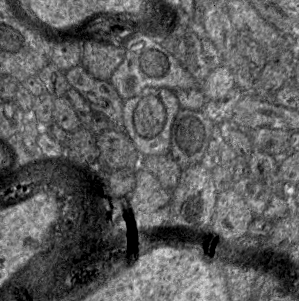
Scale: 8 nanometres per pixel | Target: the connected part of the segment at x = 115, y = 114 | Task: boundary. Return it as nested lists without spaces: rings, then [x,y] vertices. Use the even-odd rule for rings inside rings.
[[[81,64],[64,73],[70,88],[80,93],[93,113],[101,113],[113,127],[121,127],[124,101],[109,81],[94,78]]]

